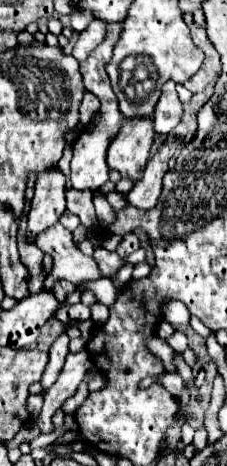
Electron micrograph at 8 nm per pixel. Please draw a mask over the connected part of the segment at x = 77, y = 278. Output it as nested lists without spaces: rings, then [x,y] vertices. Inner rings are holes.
[[[59,222],[37,236],[37,248],[53,258],[53,270],[45,278],[47,290],[51,290],[55,280],[69,280],[77,288],[85,288],[91,280],[103,278],[93,256],[85,256],[81,250],[77,250],[71,236],[73,234]]]

